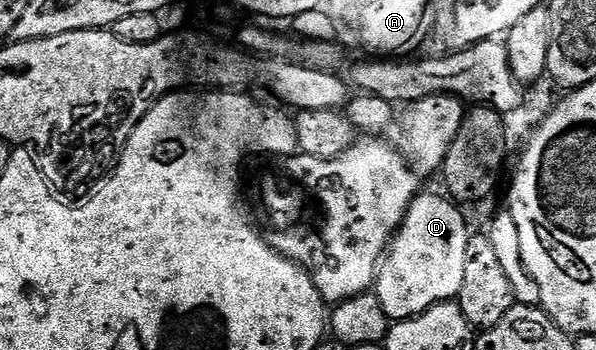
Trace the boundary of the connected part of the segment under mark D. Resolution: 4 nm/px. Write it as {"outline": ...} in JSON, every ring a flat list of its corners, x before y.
{"outline":[[421,193,413,199,402,225,388,244,387,252,376,272,374,294,380,299,382,309,386,309,389,320,413,319,439,303,455,300,462,289,462,276,466,270,466,245,470,228,451,198]]}

